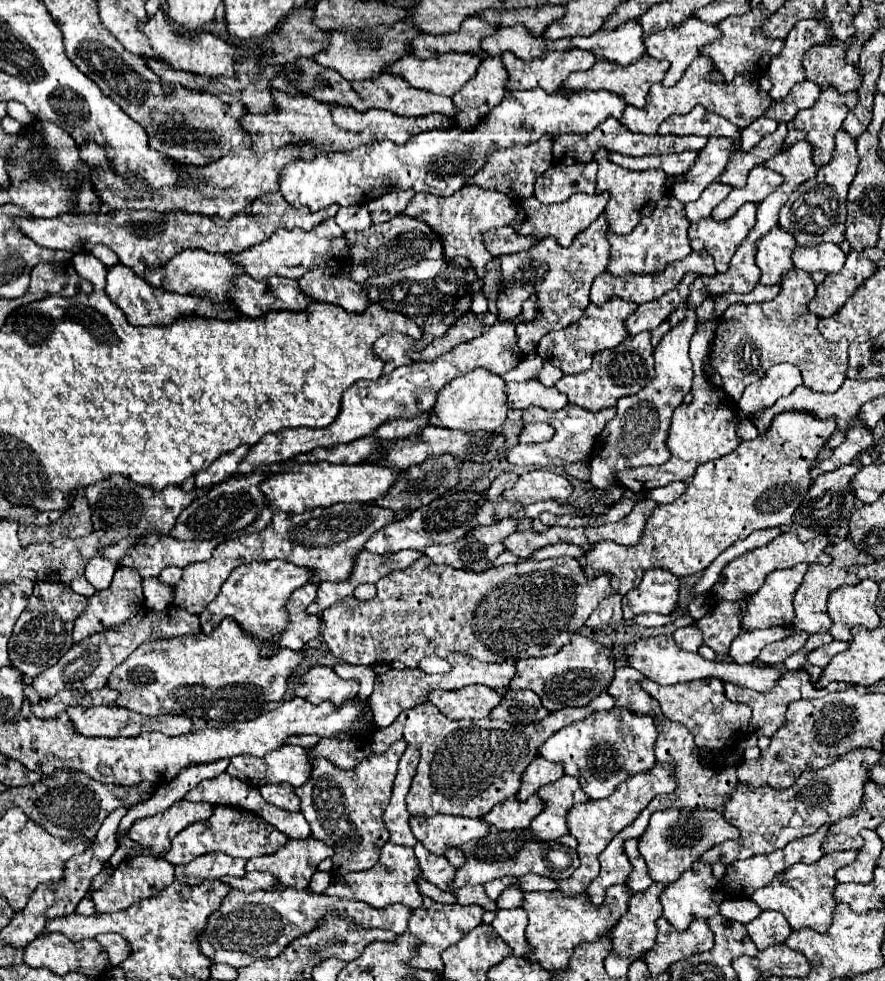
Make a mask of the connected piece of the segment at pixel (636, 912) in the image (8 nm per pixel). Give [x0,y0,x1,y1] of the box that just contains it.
[611,883,663,957]

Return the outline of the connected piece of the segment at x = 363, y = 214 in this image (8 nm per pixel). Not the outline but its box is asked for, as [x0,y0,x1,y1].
[335,203,373,231]

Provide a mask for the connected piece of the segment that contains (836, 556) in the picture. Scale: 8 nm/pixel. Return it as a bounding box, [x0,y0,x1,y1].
[793,541,859,633]

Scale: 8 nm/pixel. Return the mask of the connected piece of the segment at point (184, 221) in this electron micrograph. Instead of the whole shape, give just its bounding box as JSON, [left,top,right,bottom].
[15,192,335,277]

